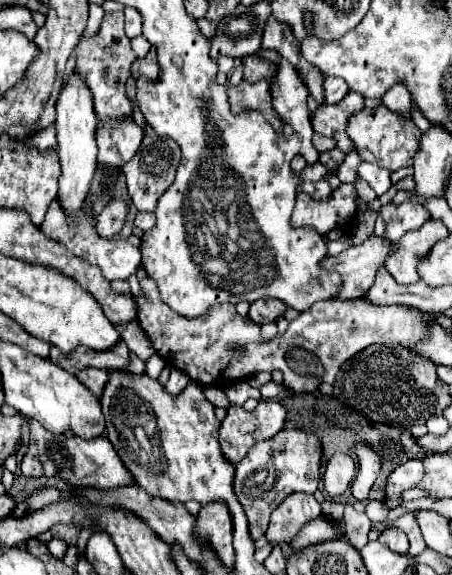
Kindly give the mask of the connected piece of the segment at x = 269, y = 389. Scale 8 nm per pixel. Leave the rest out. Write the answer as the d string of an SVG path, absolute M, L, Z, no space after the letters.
M269 382L269 384L265 384L263 388L261 388L261 396L263 398L275 398L275 396L279 396L281 392L289 392L289 394L293 394L293 390L291 388L287 388L287 386L277 386L275 382Z

